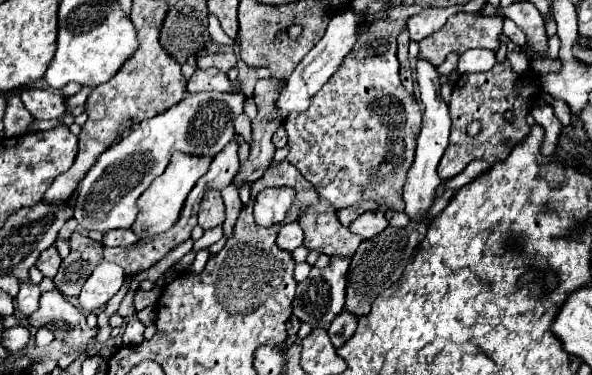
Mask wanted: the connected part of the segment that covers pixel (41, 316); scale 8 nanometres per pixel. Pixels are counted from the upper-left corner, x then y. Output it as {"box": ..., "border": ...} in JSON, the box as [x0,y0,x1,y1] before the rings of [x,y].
{"box":[26,289,98,351],"border":[[[58,289],[42,293],[38,309],[26,319],[28,327],[46,327],[58,339],[66,341],[72,349],[80,351],[84,351],[86,343],[98,333],[86,325],[86,317],[82,315],[82,311],[68,303]]]}

